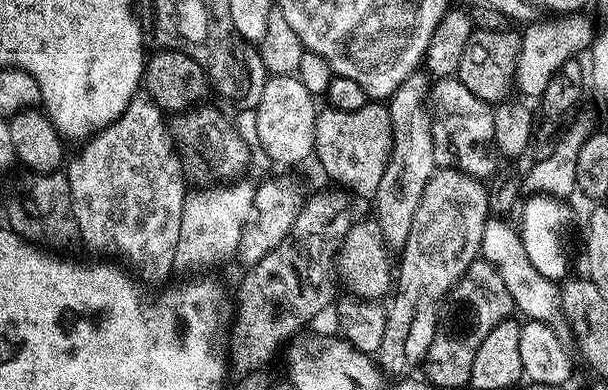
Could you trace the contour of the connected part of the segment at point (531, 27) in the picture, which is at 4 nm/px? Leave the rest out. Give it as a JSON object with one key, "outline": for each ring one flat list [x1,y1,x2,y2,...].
{"outline":[[560,16,552,22,538,20,529,23,521,33,520,53,516,56,513,85,523,93,526,98,539,98,549,84,550,76,566,62,566,60,583,53,591,47,592,29,590,24,583,19,584,16]]}

